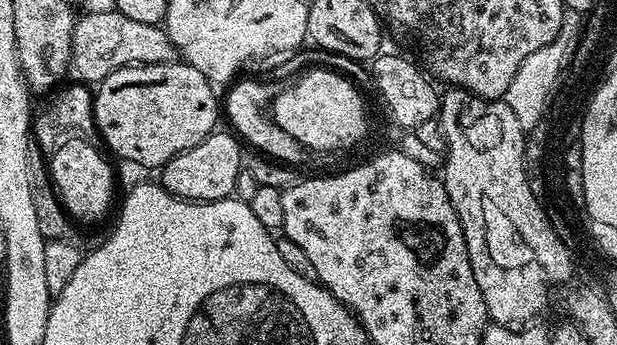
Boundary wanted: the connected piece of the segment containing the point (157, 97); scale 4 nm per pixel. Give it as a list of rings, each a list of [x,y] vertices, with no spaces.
[[[173,63],[171,65],[128,65],[124,69],[119,69],[118,71],[114,71],[110,75],[106,75],[104,77],[103,81],[99,82],[99,84],[97,84],[95,86],[94,108],[96,111],[96,128],[98,130],[99,140],[101,140],[101,139],[104,140],[105,143],[108,144],[109,147],[112,148],[113,151],[116,152],[117,155],[120,156],[121,159],[124,161],[133,161],[133,163],[136,165],[156,165],[155,167],[163,167],[167,161],[169,161],[170,159],[174,159],[174,155],[178,155],[182,151],[186,151],[190,147],[194,147],[198,143],[202,143],[202,139],[206,139],[207,137],[209,137],[209,135],[212,134],[212,132],[217,128],[216,116],[218,116],[218,115],[221,116],[222,109],[221,109],[221,106],[218,104],[218,97],[217,97],[217,101],[216,101],[216,93],[215,92],[217,93],[217,90],[214,88],[212,82],[210,82],[206,79],[206,75],[202,75],[202,71],[198,71],[194,67],[190,67],[189,65],[186,65],[183,63]]]

